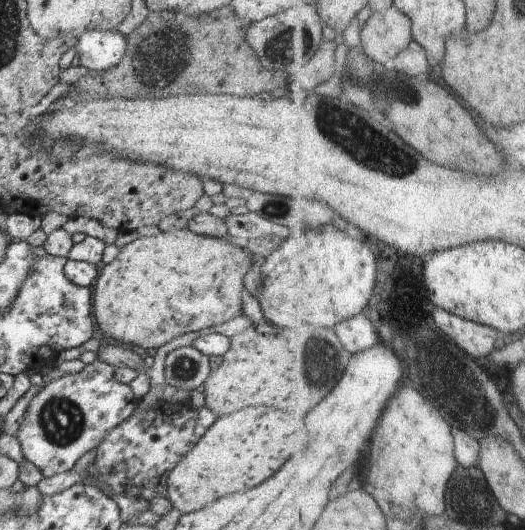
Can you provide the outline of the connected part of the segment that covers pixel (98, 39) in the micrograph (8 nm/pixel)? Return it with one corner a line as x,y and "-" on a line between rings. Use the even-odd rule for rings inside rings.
87,30
75,45
81,66
93,72
109,71
127,53
127,37
109,30

